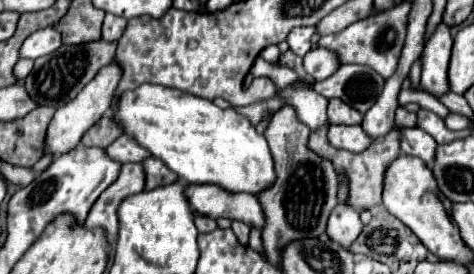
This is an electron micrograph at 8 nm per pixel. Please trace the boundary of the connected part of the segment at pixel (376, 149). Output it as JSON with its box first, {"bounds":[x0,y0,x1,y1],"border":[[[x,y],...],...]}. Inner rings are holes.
{"bounds":[308,124,400,212],"border":[[[328,124],[314,130],[312,136],[308,138],[308,148],[318,154],[320,158],[324,160],[330,160],[334,164],[334,170],[338,176],[346,176],[348,180],[348,198],[346,198],[346,204],[352,206],[354,210],[362,212],[362,210],[372,210],[374,206],[378,206],[382,202],[380,194],[382,194],[382,180],[384,180],[384,164],[378,162],[378,160],[396,160],[400,156],[400,132],[392,130],[388,132],[388,136],[382,136],[382,140],[378,140],[378,144],[372,144],[368,146],[364,152],[356,154],[356,152],[346,152],[346,150],[338,150],[338,148],[332,148],[326,140],[326,132],[328,132]],[[354,160],[362,160],[362,162],[356,162]]]}

